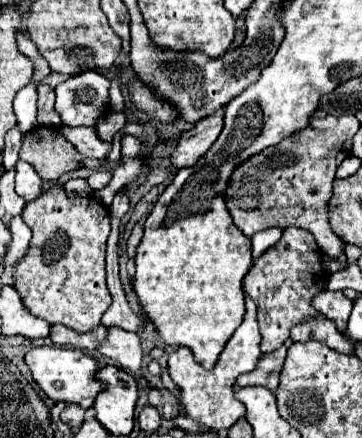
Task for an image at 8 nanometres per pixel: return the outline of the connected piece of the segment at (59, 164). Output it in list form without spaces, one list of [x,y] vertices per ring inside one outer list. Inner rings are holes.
[[[34,129],[26,133],[22,139],[20,159],[30,163],[44,181],[52,183],[82,165],[82,155],[58,129]]]

